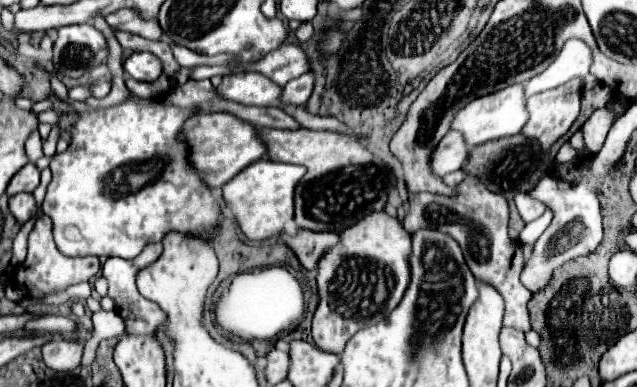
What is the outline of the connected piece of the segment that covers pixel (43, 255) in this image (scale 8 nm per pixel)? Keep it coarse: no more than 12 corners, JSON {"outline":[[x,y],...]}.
{"outline":[[36,220],[16,286],[66,290],[100,272],[96,256],[64,256],[52,220]]}

